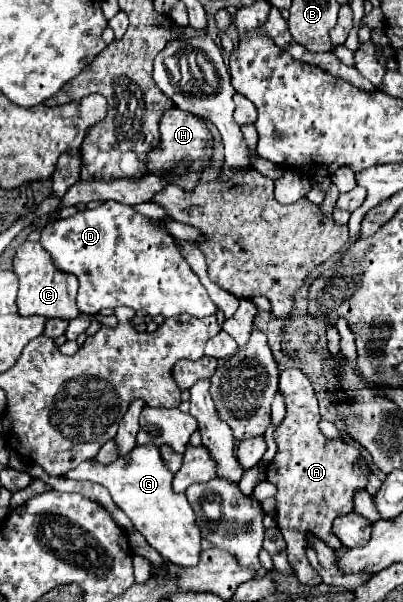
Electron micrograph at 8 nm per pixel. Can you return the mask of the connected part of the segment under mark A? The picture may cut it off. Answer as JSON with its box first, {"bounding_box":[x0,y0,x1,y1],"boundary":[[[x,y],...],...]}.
{"bounding_box":[266,370,368,586],"boundary":[[[300,370],[280,372],[280,394],[286,404],[286,418],[274,432],[278,452],[266,468],[266,480],[278,488],[274,496],[276,524],[288,544],[288,562],[296,570],[296,578],[302,584],[318,586],[322,584],[322,578],[318,578],[318,572],[306,558],[308,536],[312,534],[314,538],[324,540],[334,550],[342,546],[332,532],[332,522],[336,516],[354,510],[354,494],[366,488],[368,474],[358,464],[358,448],[342,444],[342,440],[328,440],[320,432],[318,398],[312,384]]]}

